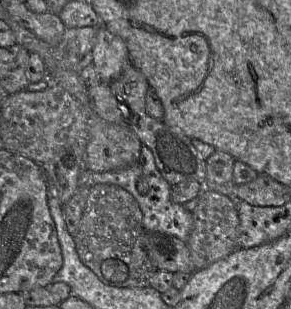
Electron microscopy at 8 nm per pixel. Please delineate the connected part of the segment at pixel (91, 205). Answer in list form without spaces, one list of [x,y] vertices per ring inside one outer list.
[[[112,184],[90,187],[74,242],[81,262],[104,284],[117,288],[149,287],[157,269],[145,249],[146,230],[142,221],[137,201],[125,189]]]

